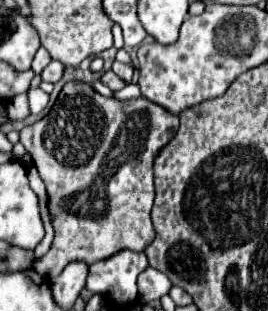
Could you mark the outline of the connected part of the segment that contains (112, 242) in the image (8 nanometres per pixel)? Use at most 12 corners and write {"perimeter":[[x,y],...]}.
{"perimeter":[[64,84],[20,130],[56,230],[50,280],[154,238],[178,116]]}

